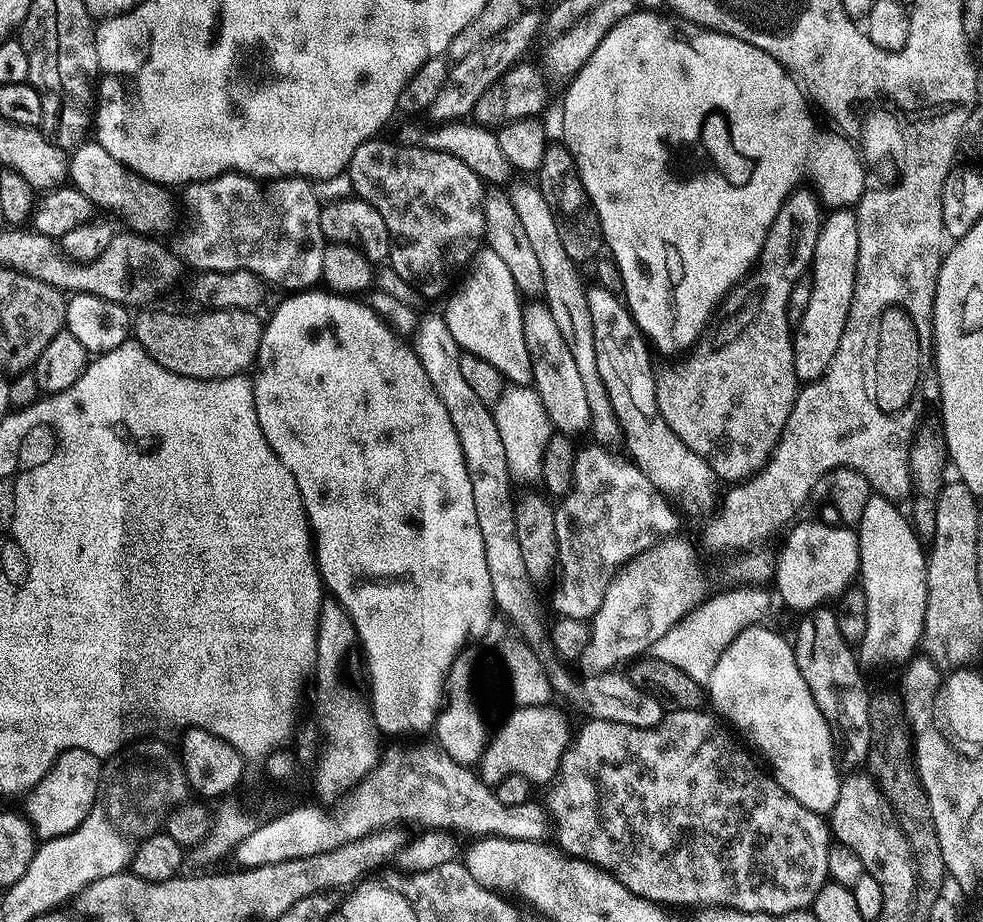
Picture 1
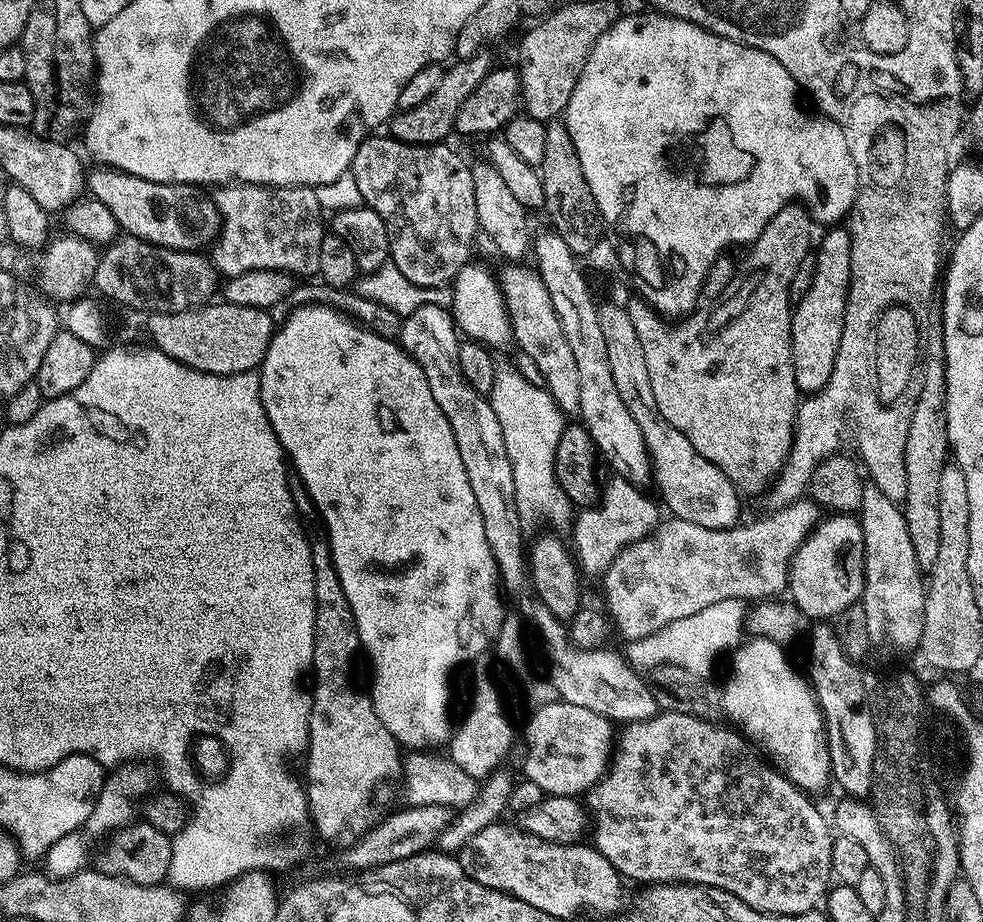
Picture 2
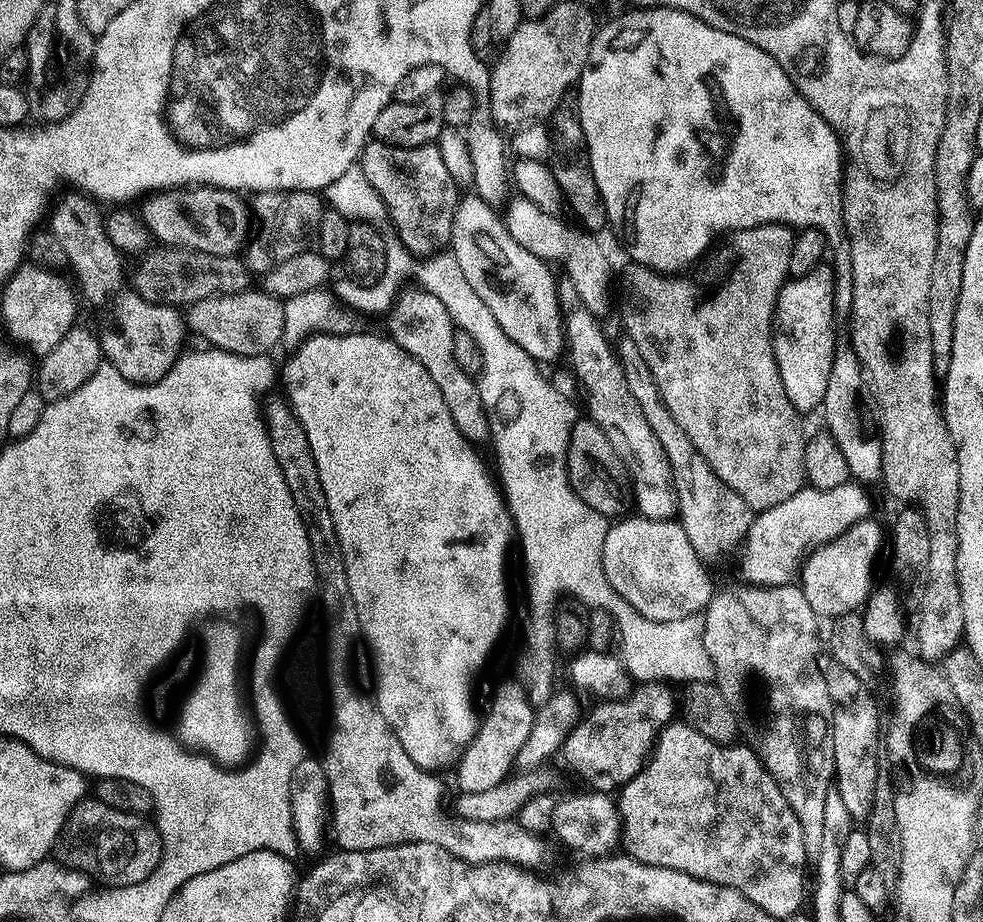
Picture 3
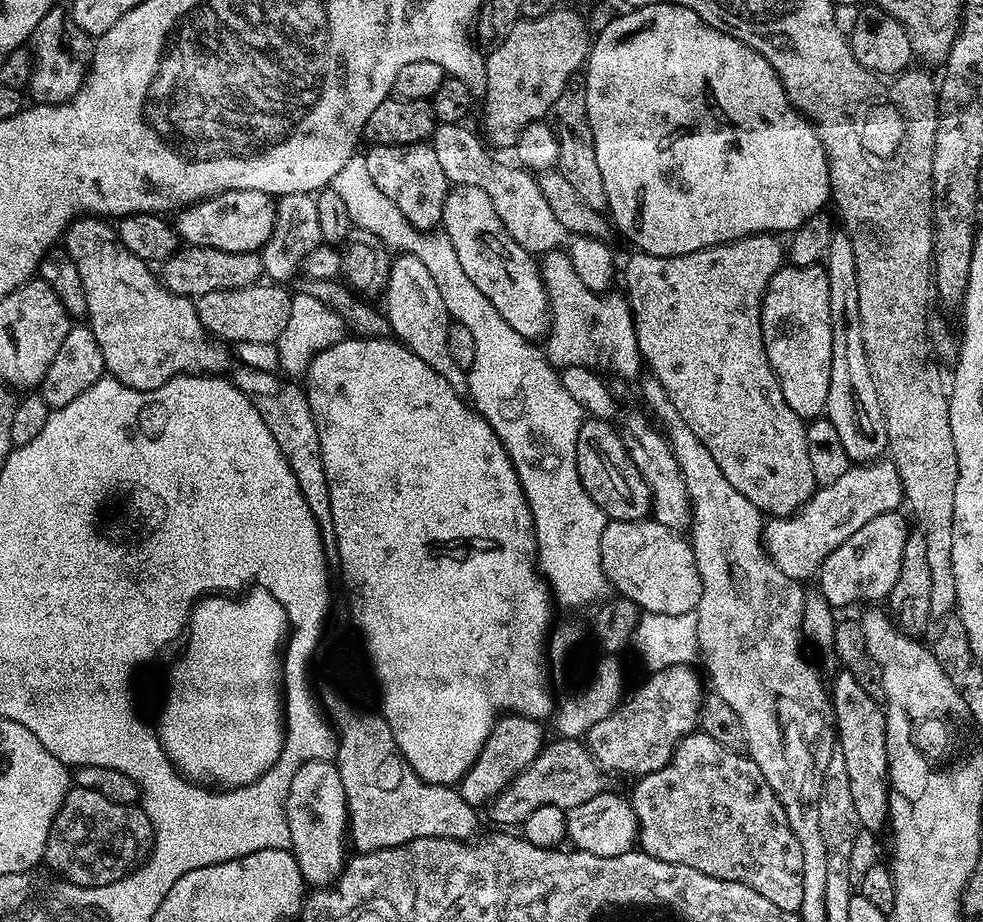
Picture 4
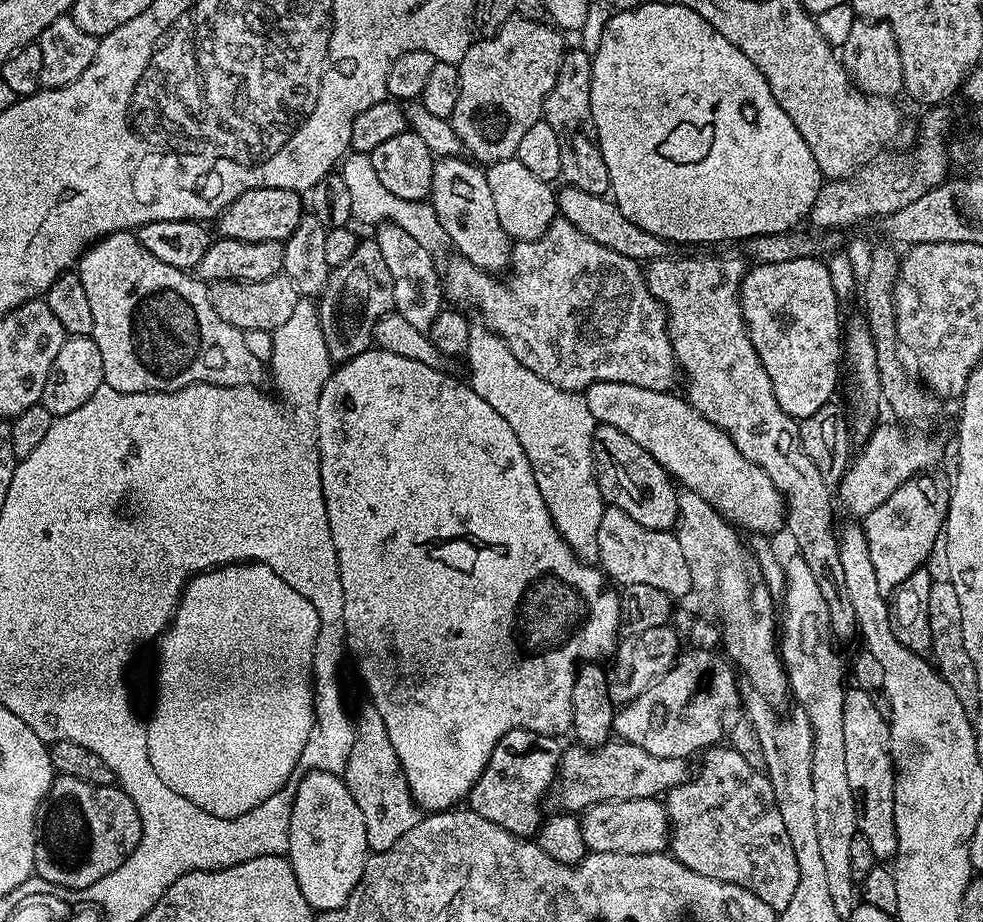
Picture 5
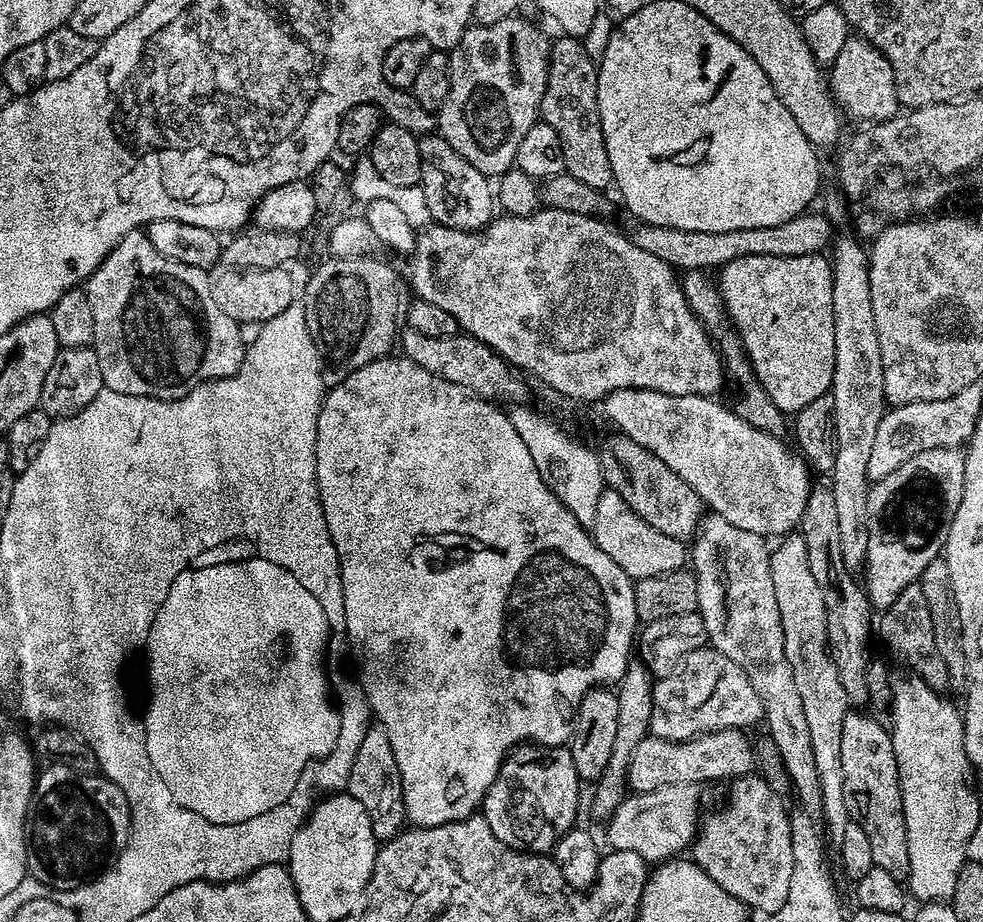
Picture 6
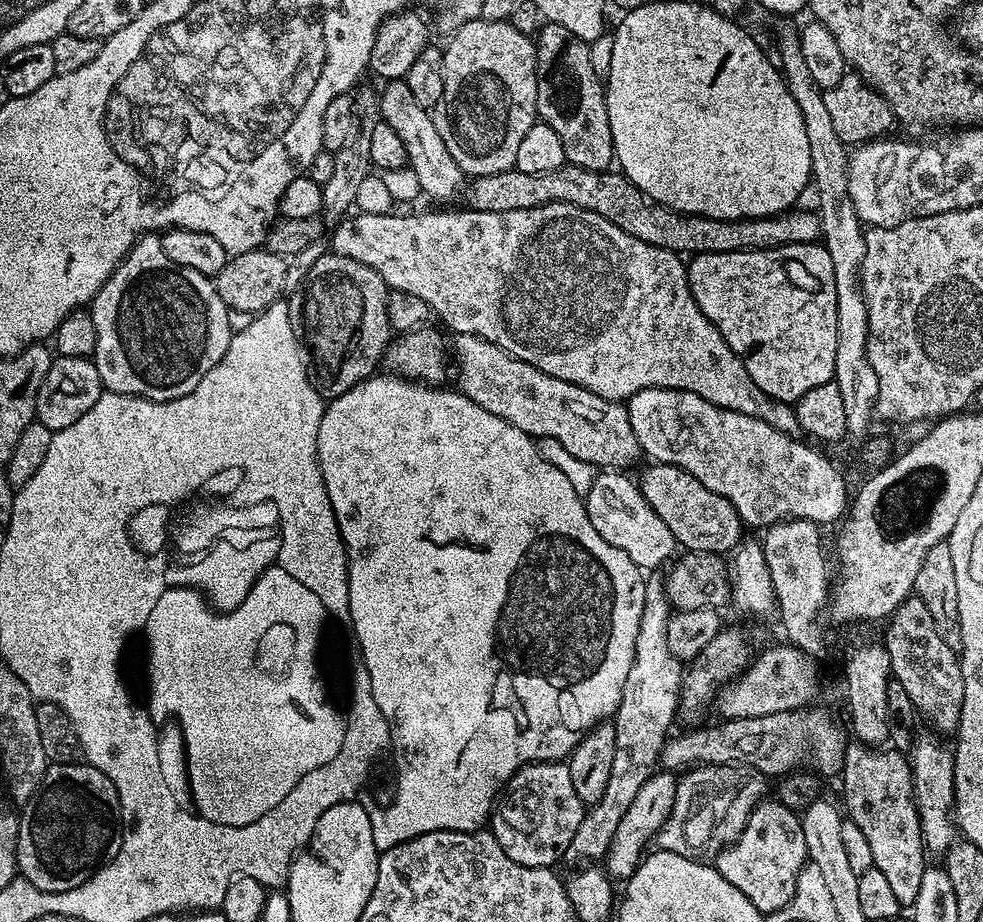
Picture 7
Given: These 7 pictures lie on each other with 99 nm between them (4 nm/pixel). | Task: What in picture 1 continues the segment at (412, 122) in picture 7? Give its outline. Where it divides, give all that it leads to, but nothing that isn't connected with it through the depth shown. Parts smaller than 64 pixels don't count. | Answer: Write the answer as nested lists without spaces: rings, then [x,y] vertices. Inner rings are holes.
[[[538,302],[524,304],[524,333],[526,350],[530,350],[532,359],[532,384],[542,398],[542,406],[546,406],[546,414],[553,429],[560,434],[587,433],[592,427],[590,401],[586,398],[586,389],[578,374],[577,363],[546,305]]]

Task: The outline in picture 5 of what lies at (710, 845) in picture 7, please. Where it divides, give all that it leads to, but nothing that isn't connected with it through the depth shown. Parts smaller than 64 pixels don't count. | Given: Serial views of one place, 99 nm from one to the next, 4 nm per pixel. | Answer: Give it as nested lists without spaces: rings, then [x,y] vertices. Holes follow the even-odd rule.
[[[659,799],[606,800],[583,813],[582,836],[593,852],[610,854],[654,854],[664,852],[670,844],[668,809]]]

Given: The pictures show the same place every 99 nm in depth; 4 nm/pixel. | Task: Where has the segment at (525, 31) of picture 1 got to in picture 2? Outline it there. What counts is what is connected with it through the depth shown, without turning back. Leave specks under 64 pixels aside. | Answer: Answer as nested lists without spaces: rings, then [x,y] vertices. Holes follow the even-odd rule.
[[[489,51],[479,52],[478,54],[474,54],[470,58],[466,58],[465,60],[457,59],[455,61],[456,65],[453,68],[449,67],[447,71],[444,73],[444,77],[442,78],[442,83],[439,84],[438,90],[434,90],[434,94],[430,94],[430,98],[426,98],[426,102],[422,102],[419,106],[414,106],[414,110],[406,110],[405,112],[397,111],[395,115],[393,115],[390,121],[390,135],[393,140],[401,140],[402,142],[406,142],[407,144],[443,144],[449,138],[448,135],[453,135],[454,129],[456,127],[456,119],[458,118],[458,110],[462,110],[462,104],[466,102],[466,98],[470,98],[470,94],[474,94],[474,90],[478,90],[478,86],[486,79],[489,72],[493,69],[494,64],[492,64],[492,58],[489,55]]]

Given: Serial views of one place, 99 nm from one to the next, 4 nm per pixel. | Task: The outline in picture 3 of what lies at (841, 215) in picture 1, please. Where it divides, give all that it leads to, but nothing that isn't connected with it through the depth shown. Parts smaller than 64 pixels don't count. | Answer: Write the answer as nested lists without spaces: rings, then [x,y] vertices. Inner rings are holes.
[[[821,262],[810,274],[797,280],[789,279],[778,296],[776,318],[772,330],[772,345],[778,362],[778,374],[782,374],[782,386],[786,386],[786,398],[796,411],[807,414],[821,407],[826,398],[826,385],[830,383],[830,366],[836,353],[836,323],[834,306],[836,286],[835,271]]]

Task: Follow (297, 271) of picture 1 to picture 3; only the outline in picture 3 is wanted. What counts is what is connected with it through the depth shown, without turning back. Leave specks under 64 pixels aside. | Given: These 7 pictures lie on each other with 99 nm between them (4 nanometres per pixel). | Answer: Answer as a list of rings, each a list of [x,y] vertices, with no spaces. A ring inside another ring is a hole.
[[[302,190],[258,192],[251,197],[251,200],[250,212],[255,217],[254,235],[247,241],[242,252],[242,259],[247,264],[249,273],[263,274],[274,266],[278,266],[278,262],[286,262],[286,258],[290,254],[288,244],[296,244],[292,246],[315,245],[320,219],[326,211],[325,205],[317,193]]]

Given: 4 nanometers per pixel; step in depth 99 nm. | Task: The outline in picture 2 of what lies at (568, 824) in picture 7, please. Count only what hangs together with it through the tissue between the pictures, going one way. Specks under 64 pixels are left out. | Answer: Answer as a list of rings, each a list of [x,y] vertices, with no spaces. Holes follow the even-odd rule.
[[[481,662],[471,665],[472,668],[472,701],[468,704],[468,713],[464,721],[455,725],[454,731],[446,745],[447,755],[470,778],[483,782],[501,767],[500,762],[507,756],[512,746],[512,720],[504,713],[504,704],[500,701],[500,692],[488,673],[488,668]]]

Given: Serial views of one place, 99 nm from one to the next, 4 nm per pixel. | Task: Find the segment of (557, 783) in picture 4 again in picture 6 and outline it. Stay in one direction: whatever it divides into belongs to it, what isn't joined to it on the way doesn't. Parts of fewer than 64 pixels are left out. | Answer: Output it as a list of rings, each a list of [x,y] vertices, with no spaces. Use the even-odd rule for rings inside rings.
[[[718,730],[693,740],[659,740],[651,734],[638,744],[628,767],[628,787],[633,793],[658,790],[675,784],[707,785],[707,780],[731,781],[747,776],[757,767],[753,741],[747,731]]]

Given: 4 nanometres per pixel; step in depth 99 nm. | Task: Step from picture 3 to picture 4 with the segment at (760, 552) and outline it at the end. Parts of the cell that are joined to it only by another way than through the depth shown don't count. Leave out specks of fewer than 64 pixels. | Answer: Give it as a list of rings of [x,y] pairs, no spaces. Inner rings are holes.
[[[881,458],[863,466],[850,466],[842,478],[833,484],[817,487],[815,495],[791,516],[777,516],[764,525],[765,549],[772,561],[791,580],[808,582],[819,573],[826,557],[850,534],[858,534],[870,518],[878,514],[897,511],[904,500],[904,487],[900,481],[900,471],[891,459]]]

